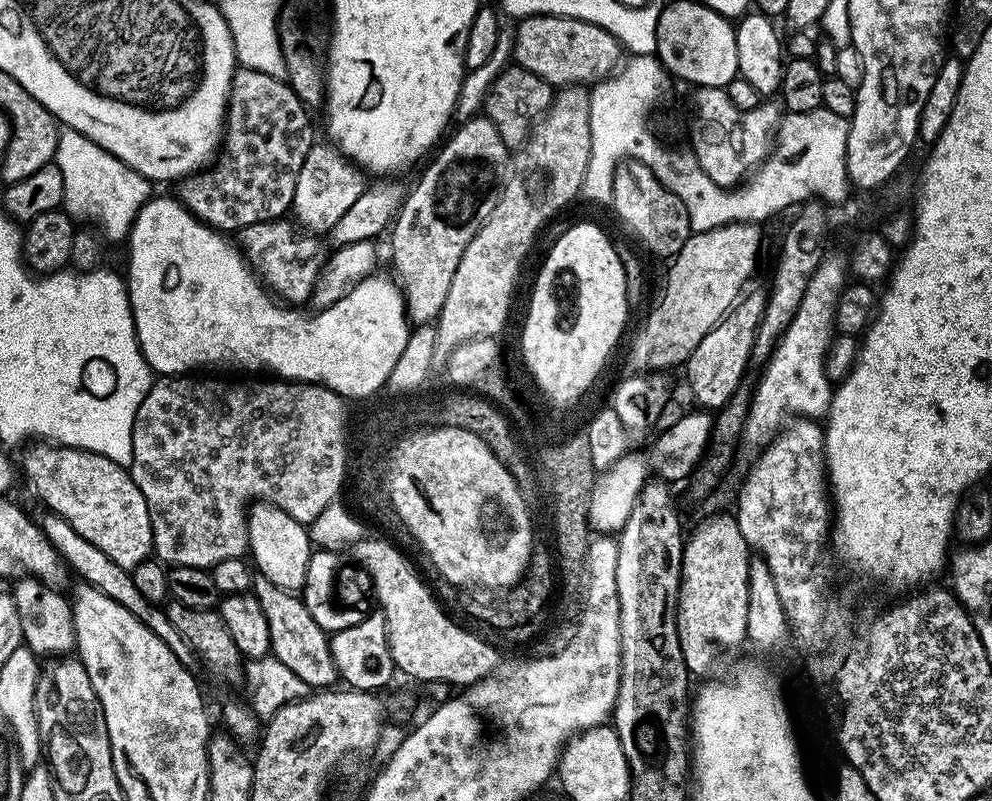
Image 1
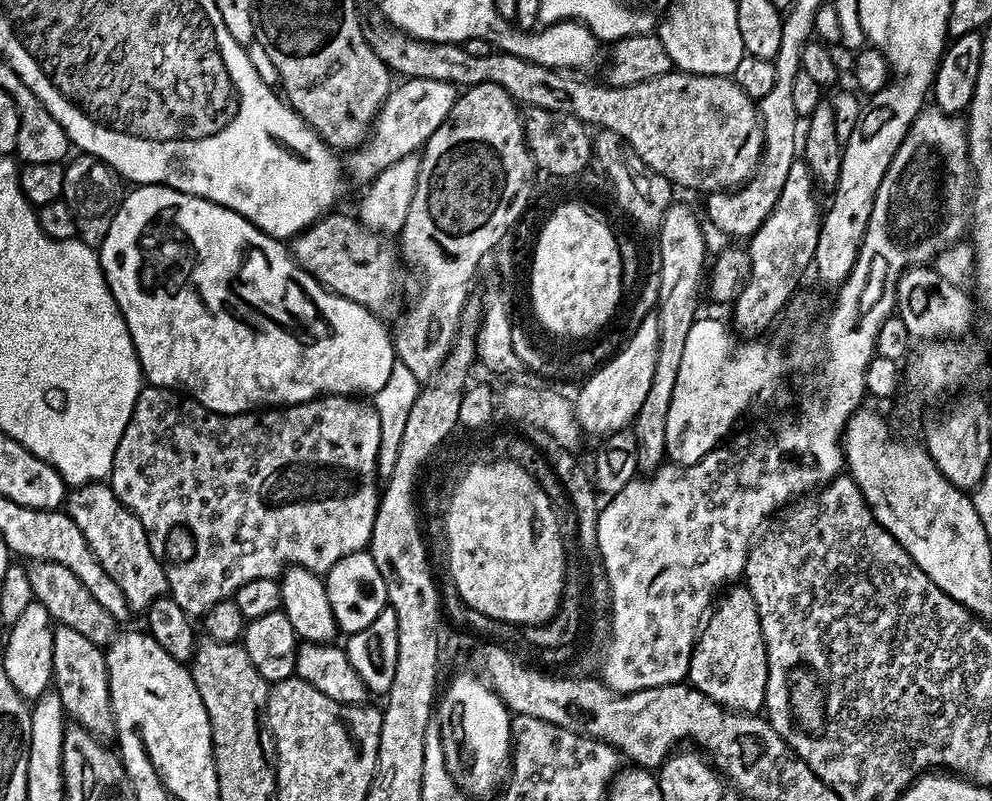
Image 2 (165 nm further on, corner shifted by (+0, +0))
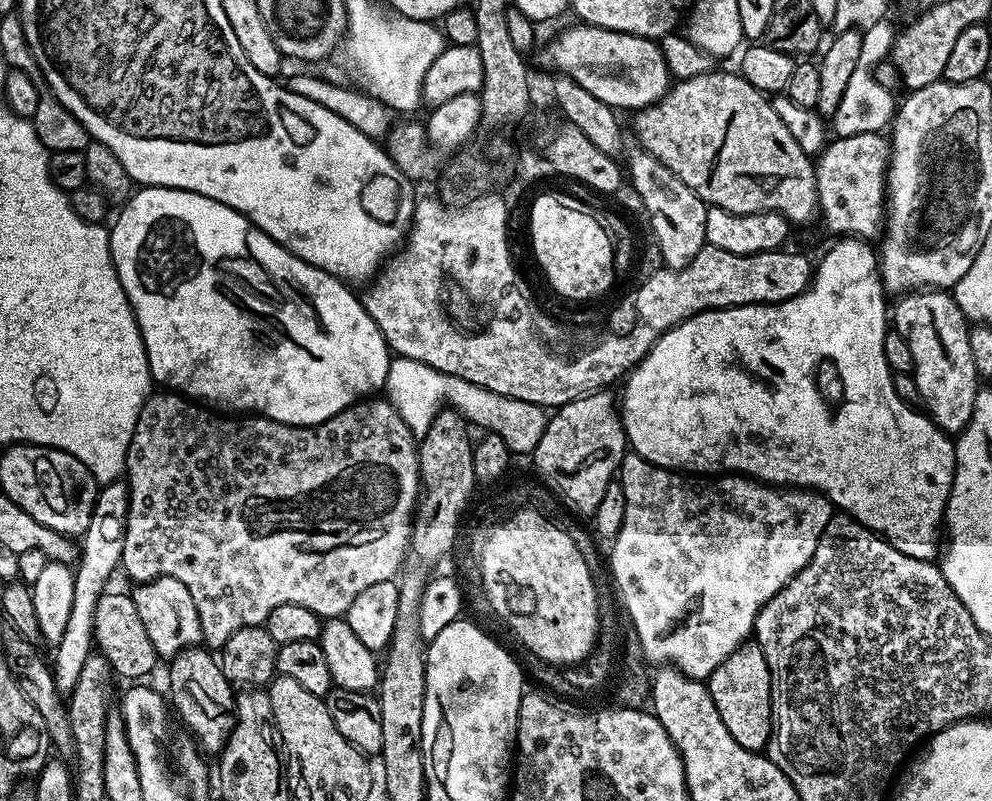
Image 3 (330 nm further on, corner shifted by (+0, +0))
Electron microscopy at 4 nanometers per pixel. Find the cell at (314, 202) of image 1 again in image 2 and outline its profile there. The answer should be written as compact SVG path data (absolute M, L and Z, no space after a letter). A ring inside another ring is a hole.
M405 79L390 91L379 114L373 121L368 139L359 148L347 153L344 168L349 177L368 184L384 168L398 162L406 155L419 151L430 135L449 116L456 101L458 90L455 85L436 79Z

